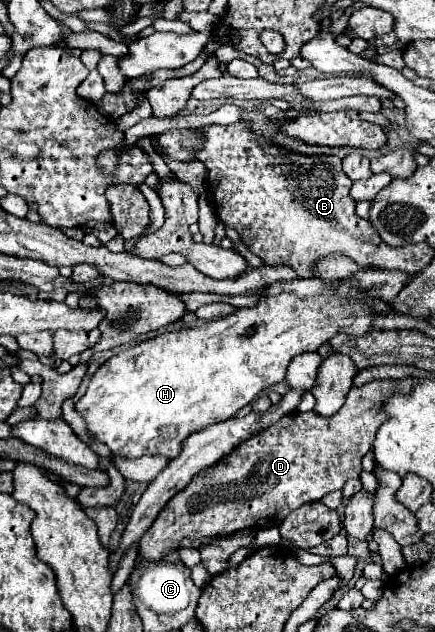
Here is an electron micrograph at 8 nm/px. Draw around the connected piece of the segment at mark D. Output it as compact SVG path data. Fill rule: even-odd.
M388 379L370 381L362 387L352 387L344 407L334 417L324 419L314 411L296 411L252 439L242 441L230 455L208 467L206 475L196 475L186 489L168 501L154 525L140 539L138 557L160 561L160 557L178 551L184 537L202 539L230 535L244 527L278 527L288 513L304 503L318 501L326 493L342 489L350 477L360 475L360 461L372 447L378 427L388 419L384 413L386 401L394 393L410 393L414 385L412 379L398 383Z

